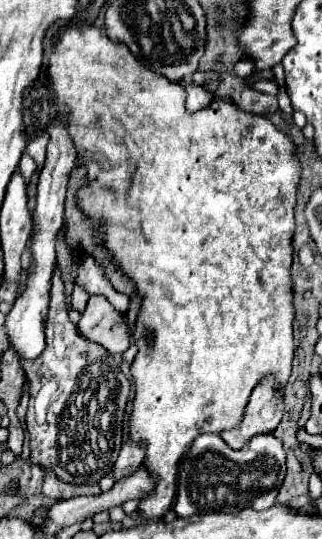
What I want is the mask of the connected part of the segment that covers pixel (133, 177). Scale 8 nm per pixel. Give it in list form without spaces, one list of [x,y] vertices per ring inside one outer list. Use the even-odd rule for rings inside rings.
[[[83,26],[83,28],[65,28],[57,36],[57,44],[53,48],[51,60],[49,60],[49,82],[51,92],[55,94],[55,108],[57,114],[63,110],[69,110],[67,128],[69,134],[77,146],[77,158],[85,162],[89,186],[79,190],[79,208],[87,212],[95,224],[101,224],[103,238],[107,244],[107,250],[113,254],[113,258],[119,262],[121,270],[135,282],[137,290],[143,294],[143,304],[139,310],[139,316],[135,320],[133,328],[133,344],[139,346],[139,352],[131,364],[131,374],[135,380],[135,408],[131,416],[129,426],[129,438],[131,440],[145,440],[147,442],[147,454],[145,454],[145,466],[153,470],[159,476],[159,482],[155,486],[155,492],[141,500],[139,512],[147,518],[161,518],[173,498],[175,498],[175,476],[177,466],[185,450],[191,446],[191,442],[203,434],[213,432],[219,434],[223,428],[235,426],[242,420],[245,404],[249,400],[251,390],[263,380],[263,376],[273,374],[279,380],[279,388],[285,388],[289,372],[291,372],[291,360],[293,360],[293,282],[291,282],[291,262],[293,262],[293,232],[295,232],[295,216],[293,208],[297,202],[297,188],[301,180],[301,164],[297,160],[297,144],[281,132],[269,118],[249,114],[239,110],[229,98],[215,98],[207,108],[197,112],[187,112],[185,108],[185,88],[177,82],[169,82],[165,76],[155,74],[151,70],[145,70],[145,66],[133,58],[133,54],[123,44],[115,44],[107,38],[107,34],[95,26]]]

